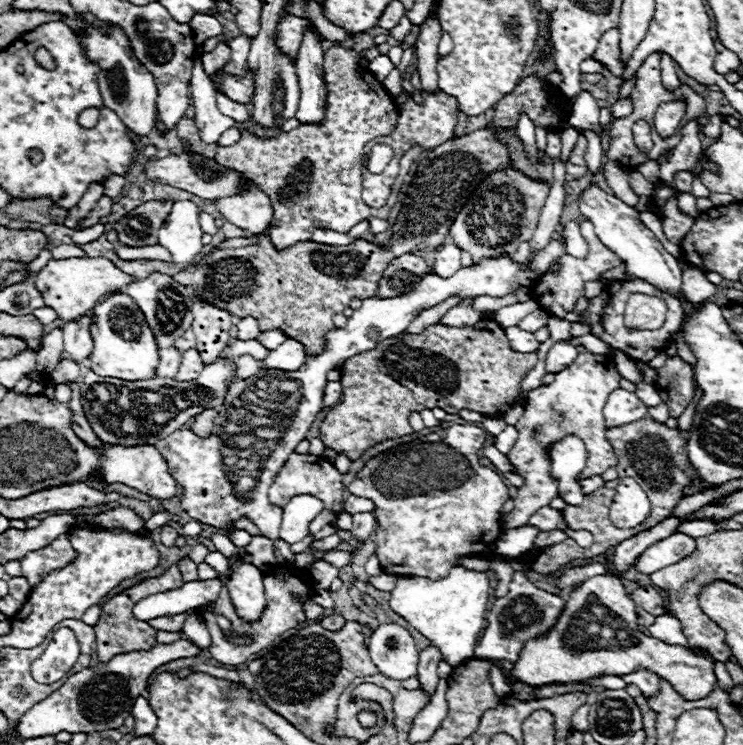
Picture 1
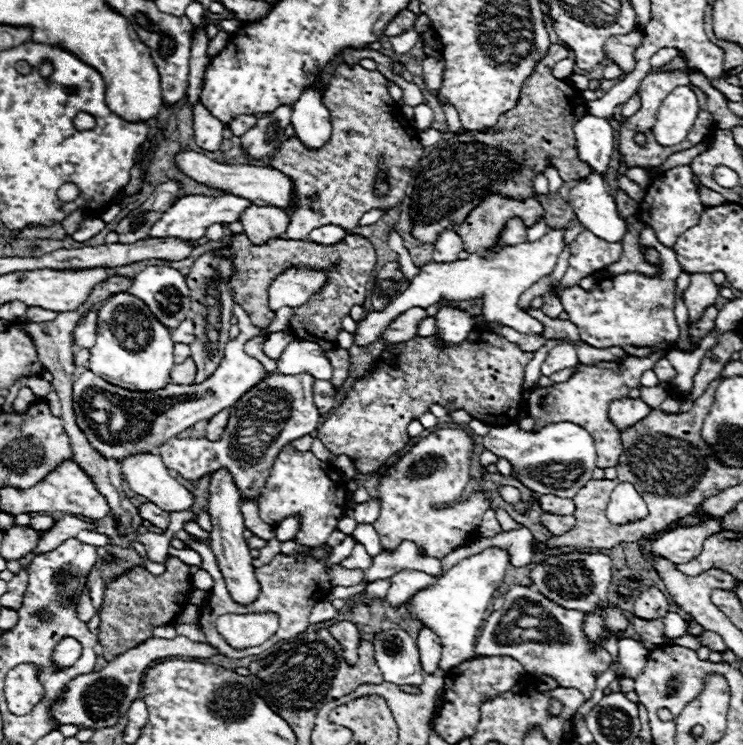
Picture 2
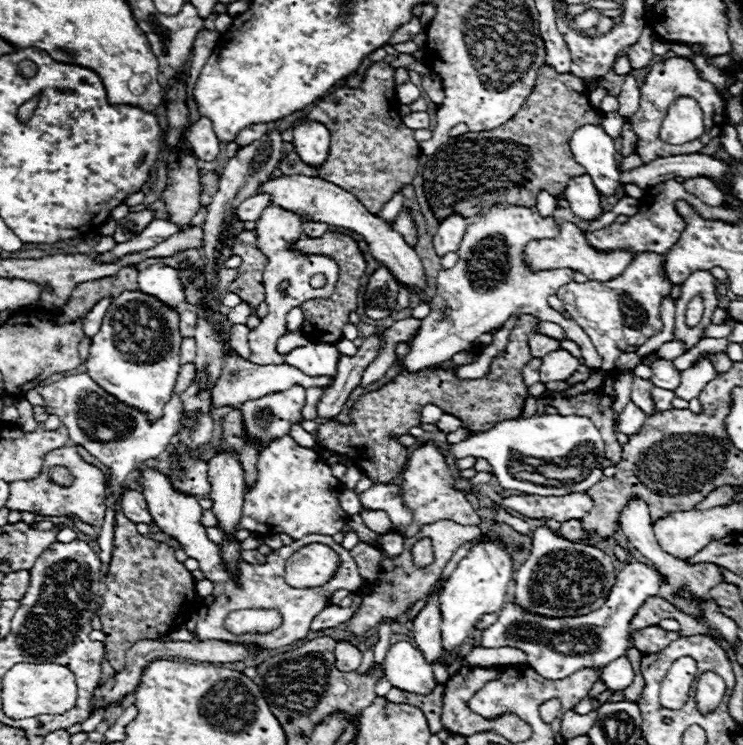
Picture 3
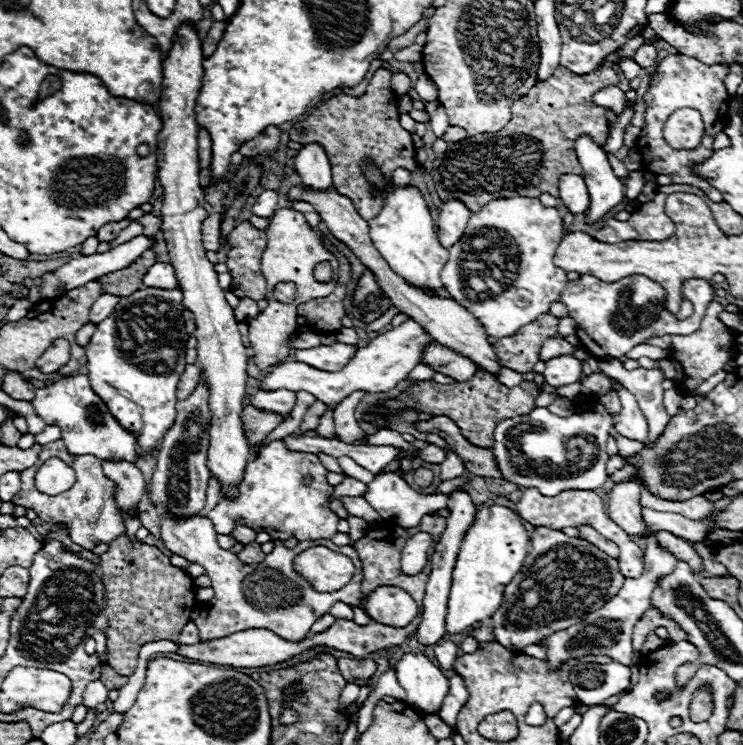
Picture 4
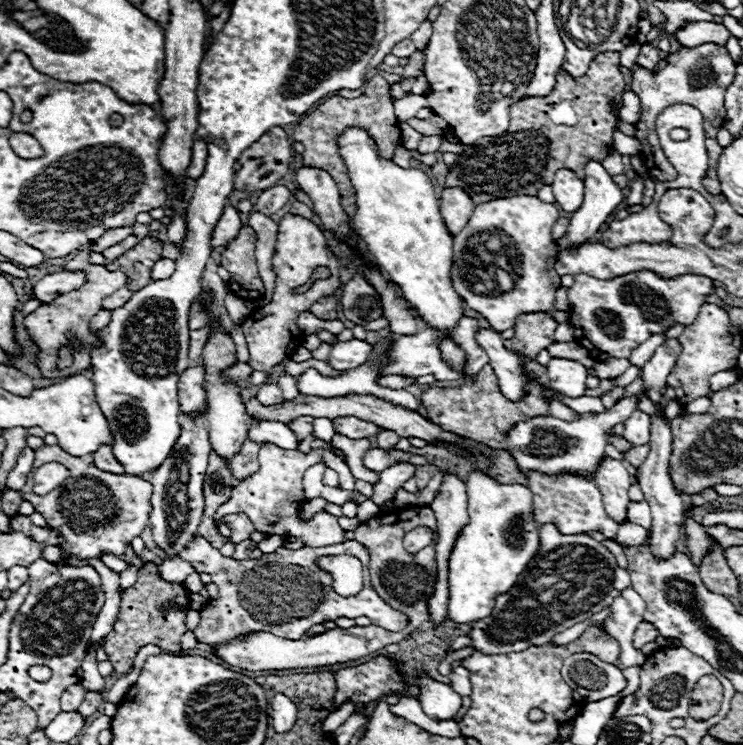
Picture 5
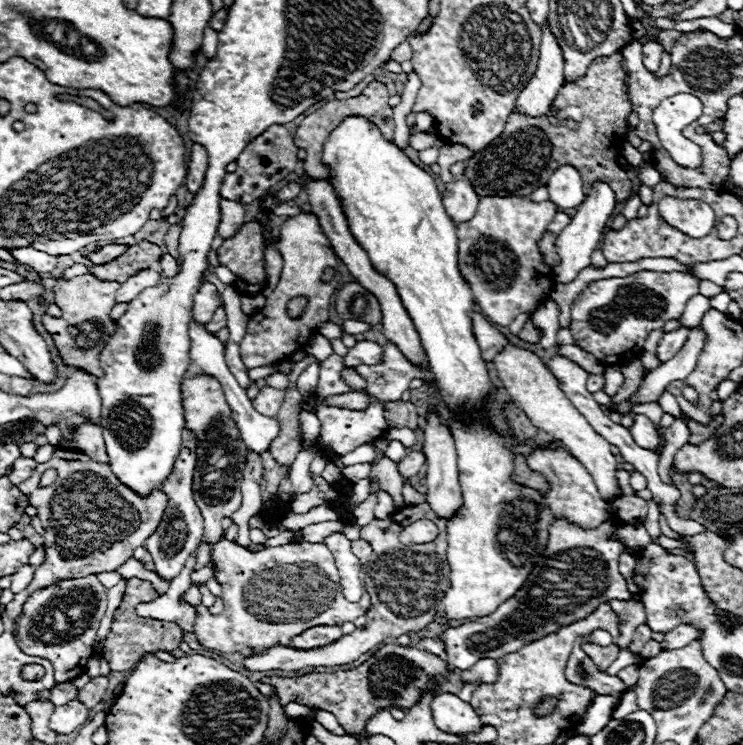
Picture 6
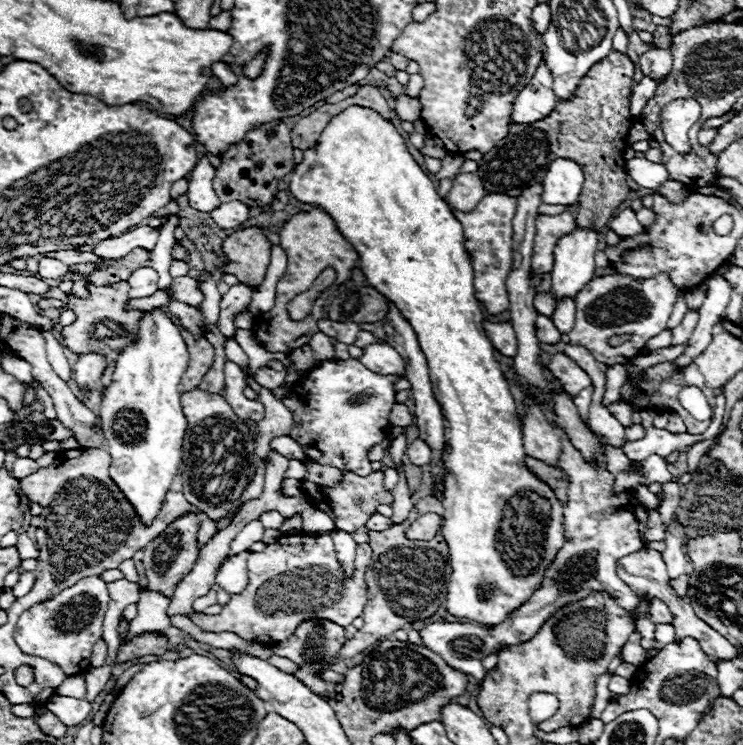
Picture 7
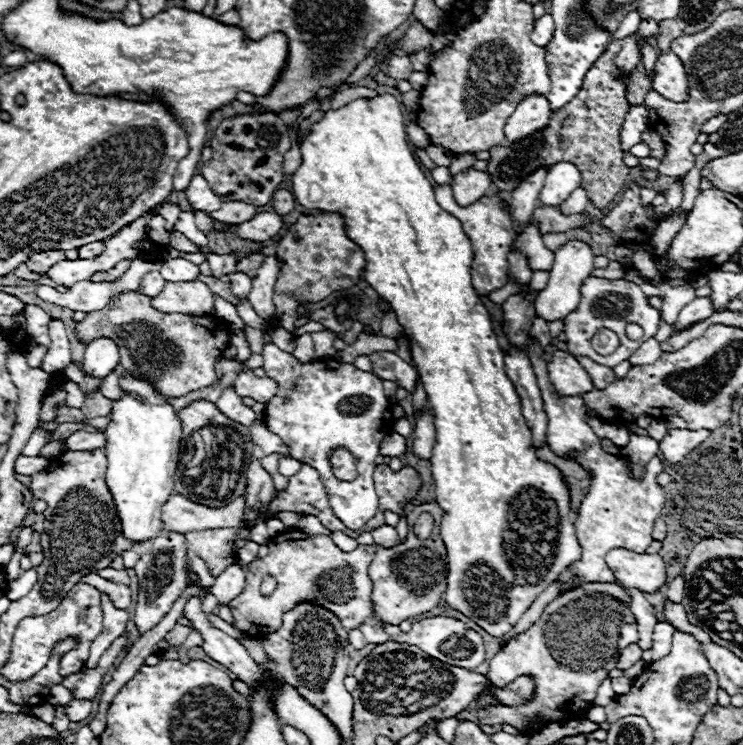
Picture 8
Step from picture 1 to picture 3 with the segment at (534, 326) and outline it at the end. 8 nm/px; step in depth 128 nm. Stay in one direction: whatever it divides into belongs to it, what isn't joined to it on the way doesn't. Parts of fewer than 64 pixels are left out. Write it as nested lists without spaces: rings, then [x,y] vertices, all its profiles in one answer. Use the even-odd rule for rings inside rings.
[[[564,222],[560,226],[560,236],[556,240],[536,240],[530,242],[526,246],[526,260],[532,264],[532,268],[536,270],[548,270],[548,268],[570,268],[576,272],[582,272],[584,276],[588,276],[588,280],[612,280],[620,274],[624,274],[624,270],[628,268],[628,264],[632,264],[632,260],[636,258],[634,252],[628,250],[612,250],[612,252],[600,252],[596,248],[592,248],[586,242],[586,236],[580,228],[576,228],[570,222]],[[542,324],[542,326],[538,328],[538,332],[548,334],[548,336],[550,336],[550,338],[554,338],[554,340],[564,340],[564,338],[566,338],[564,330],[562,330],[558,324]]]

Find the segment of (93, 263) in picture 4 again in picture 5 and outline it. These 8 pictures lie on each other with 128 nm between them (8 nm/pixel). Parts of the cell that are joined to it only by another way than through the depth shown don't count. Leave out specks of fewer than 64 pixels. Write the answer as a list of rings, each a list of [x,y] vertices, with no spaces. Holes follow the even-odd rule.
[[[54,272],[54,274],[48,274],[44,276],[42,280],[38,280],[34,284],[34,296],[42,302],[52,302],[52,298],[64,294],[64,292],[70,292],[70,290],[76,290],[84,284],[86,280],[86,274],[84,272]]]

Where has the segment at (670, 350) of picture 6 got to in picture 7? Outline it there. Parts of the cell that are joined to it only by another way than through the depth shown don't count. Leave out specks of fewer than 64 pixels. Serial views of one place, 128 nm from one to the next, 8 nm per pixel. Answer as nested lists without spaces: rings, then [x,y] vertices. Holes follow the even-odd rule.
[[[688,310],[684,320],[676,328],[672,328],[672,344],[682,344],[682,342],[690,340],[696,324],[698,324],[698,312],[696,310]]]

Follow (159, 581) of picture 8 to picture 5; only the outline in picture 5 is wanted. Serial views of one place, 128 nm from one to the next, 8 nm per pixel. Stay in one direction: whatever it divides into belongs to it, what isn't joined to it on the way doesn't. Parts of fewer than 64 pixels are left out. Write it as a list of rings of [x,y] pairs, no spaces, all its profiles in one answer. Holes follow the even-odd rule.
[[[180,414],[180,440],[176,440],[176,446],[172,454],[164,460],[164,466],[160,470],[154,470],[152,474],[152,518],[150,518],[150,530],[152,538],[158,544],[158,548],[164,552],[166,558],[178,556],[188,542],[196,536],[202,514],[204,514],[204,496],[202,496],[202,482],[204,482],[204,470],[208,466],[208,454],[210,454],[210,440],[208,430],[204,424],[204,416],[186,416]]]

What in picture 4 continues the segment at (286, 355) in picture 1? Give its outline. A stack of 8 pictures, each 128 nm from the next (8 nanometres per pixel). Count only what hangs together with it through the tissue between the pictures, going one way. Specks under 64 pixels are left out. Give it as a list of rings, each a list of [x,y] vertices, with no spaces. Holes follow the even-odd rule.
[[[330,344],[330,346],[316,346],[316,348],[308,348],[308,350],[296,350],[294,358],[296,362],[304,362],[308,366],[316,366],[318,370],[328,370],[328,372],[336,372],[342,370],[350,358],[356,354],[360,346],[350,346],[350,344]]]

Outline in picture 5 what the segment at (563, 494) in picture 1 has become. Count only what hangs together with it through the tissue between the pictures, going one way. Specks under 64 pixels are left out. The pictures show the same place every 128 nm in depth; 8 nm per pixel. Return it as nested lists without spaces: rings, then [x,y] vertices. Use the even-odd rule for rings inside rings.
[[[622,398],[618,404],[614,404],[604,414],[582,414],[576,422],[564,422],[552,416],[536,416],[528,422],[520,422],[512,428],[508,436],[508,450],[514,454],[514,460],[522,470],[544,470],[544,472],[558,472],[558,470],[572,470],[578,474],[584,474],[592,478],[592,472],[604,458],[604,446],[606,430],[614,428],[618,422],[624,422],[630,418],[630,414],[638,408],[638,398]],[[250,420],[248,422],[248,440],[256,442],[256,444],[272,442],[286,450],[292,450],[298,446],[292,430],[288,430],[288,426],[284,422],[276,422],[276,420]],[[536,430],[546,430],[546,436],[542,440],[534,438]],[[370,448],[370,450],[366,452],[364,466],[370,468],[370,470],[374,470],[374,472],[382,472],[382,470],[386,470],[390,464],[394,464],[396,460],[410,460],[410,462],[414,462],[416,466],[428,464],[424,458],[414,456],[414,454],[410,454],[410,452],[394,452],[392,448],[388,448],[388,450],[384,450],[384,448]]]

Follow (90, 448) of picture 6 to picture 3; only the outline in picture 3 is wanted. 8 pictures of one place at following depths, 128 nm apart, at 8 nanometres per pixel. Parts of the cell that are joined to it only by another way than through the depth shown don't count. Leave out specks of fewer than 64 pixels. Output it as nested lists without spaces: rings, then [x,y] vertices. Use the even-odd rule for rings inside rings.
[[[124,488],[122,490],[122,512],[124,512],[124,516],[128,516],[136,524],[140,524],[140,522],[150,524],[152,522],[152,516],[148,512],[148,504],[146,504],[142,492]]]

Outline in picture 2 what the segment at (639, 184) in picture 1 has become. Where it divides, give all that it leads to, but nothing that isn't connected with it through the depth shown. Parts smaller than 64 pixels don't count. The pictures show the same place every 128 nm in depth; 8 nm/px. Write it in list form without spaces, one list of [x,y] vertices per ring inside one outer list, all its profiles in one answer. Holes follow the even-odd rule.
[[[632,166],[632,168],[628,168],[626,176],[632,178],[632,182],[640,182],[640,186],[644,186],[644,188],[646,188],[648,182],[650,182],[650,178],[648,178],[648,170],[642,168],[642,166]]]

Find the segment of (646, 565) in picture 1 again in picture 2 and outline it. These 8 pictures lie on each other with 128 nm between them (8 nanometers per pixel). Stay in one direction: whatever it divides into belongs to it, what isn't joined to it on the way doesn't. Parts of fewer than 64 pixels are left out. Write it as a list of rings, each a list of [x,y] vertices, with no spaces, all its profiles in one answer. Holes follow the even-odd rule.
[[[710,518],[696,526],[678,526],[654,540],[654,552],[674,564],[684,564],[700,554],[706,538],[718,532],[722,532],[722,518]]]

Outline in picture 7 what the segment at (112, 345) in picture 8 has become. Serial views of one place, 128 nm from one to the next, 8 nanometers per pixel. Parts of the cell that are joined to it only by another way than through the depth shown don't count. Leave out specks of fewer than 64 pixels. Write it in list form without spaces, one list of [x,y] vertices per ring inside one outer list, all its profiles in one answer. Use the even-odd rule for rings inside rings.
[[[80,354],[76,366],[72,368],[72,378],[82,390],[90,390],[96,386],[96,382],[102,378],[104,370],[108,366],[108,358],[102,354]]]

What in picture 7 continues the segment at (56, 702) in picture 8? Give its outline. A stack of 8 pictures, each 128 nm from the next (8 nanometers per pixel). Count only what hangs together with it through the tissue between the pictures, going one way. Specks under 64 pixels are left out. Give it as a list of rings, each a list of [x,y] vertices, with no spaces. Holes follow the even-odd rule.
[[[78,674],[78,676],[68,676],[62,686],[56,690],[56,694],[60,696],[72,696],[72,698],[84,698],[86,694],[86,682],[84,682],[84,676]]]

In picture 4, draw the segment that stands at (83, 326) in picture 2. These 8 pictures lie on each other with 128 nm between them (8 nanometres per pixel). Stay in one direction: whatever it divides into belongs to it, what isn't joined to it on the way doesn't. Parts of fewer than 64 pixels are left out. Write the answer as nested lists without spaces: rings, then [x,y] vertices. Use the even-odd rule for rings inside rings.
[[[102,294],[102,296],[94,302],[94,306],[92,306],[92,310],[90,310],[90,322],[94,322],[94,324],[102,322],[102,320],[112,312],[112,308],[114,308],[118,302],[120,302],[120,296]]]

